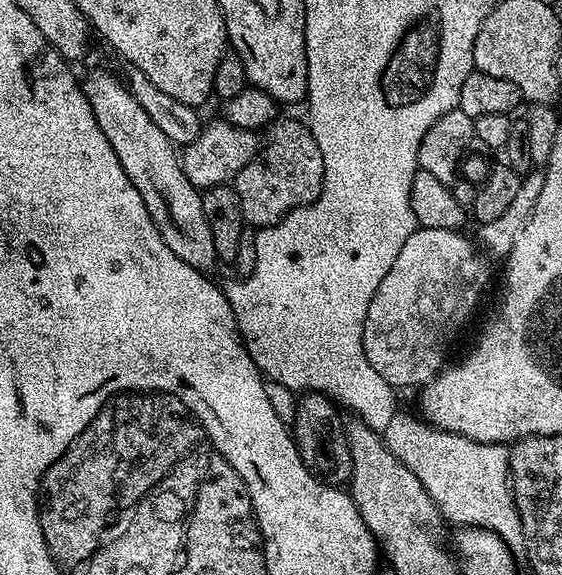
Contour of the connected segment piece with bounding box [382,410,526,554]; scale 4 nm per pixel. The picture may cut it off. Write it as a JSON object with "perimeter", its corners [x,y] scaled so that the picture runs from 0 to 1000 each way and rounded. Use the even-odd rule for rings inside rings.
{"perimeter":[[[719,713],[705,715],[680,757],[683,774],[730,824],[737,824],[737,831],[744,831],[799,913],[884,925],[913,963],[934,958],[929,901],[922,901],[904,826],[906,774],[847,769],[806,751],[790,751]]]}

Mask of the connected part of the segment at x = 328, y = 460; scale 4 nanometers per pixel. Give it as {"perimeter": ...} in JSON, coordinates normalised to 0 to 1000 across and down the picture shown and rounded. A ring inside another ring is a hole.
{"perimeter":[[[550,680],[528,694],[527,727],[516,739],[537,803],[550,817],[560,816],[593,845],[610,843],[626,826],[626,791],[619,781],[616,730],[605,725],[603,715],[607,717],[607,711],[596,696],[573,682]]]}

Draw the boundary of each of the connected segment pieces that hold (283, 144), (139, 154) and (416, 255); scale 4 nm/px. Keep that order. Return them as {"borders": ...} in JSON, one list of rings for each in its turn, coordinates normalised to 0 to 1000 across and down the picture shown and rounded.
{"borders":[[[[493,205],[473,224],[473,249],[466,263],[450,275],[422,303],[416,315],[420,343],[427,370],[436,391],[450,398],[486,397],[512,369],[536,362],[539,355],[557,355],[569,343],[569,332],[577,322],[577,283],[573,282],[573,261],[566,247],[559,247],[559,233],[548,224],[546,214],[534,209],[504,209]]],[[[164,125],[148,134],[146,151],[181,233],[189,233],[189,247],[203,254],[203,268],[210,268],[217,296],[224,296],[246,337],[253,337],[253,351],[260,351],[260,365],[281,393],[288,421],[295,421],[295,428],[302,428],[331,463],[358,470],[386,464],[381,407],[374,407],[374,386],[359,365],[359,334],[342,325],[331,310],[315,252],[306,250],[281,219],[274,219],[267,198],[246,184],[246,170],[238,170],[215,134],[212,139],[199,125]]],[[[742,395],[722,414],[722,428],[708,435],[701,463],[687,475],[687,483],[673,497],[658,532],[651,539],[648,562],[648,607],[651,630],[694,664],[706,678],[717,675],[746,677],[767,664],[792,638],[790,624],[804,605],[804,597],[819,584],[819,576],[840,557],[868,492],[875,487],[870,447],[824,402],[765,400]]]]}

